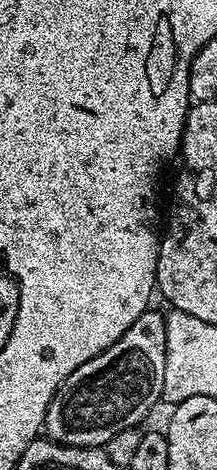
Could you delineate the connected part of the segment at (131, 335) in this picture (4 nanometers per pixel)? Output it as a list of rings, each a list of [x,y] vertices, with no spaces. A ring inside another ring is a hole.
[[[155,310],[143,311],[141,317],[137,317],[137,321],[133,321],[133,325],[129,325],[129,329],[125,329],[125,333],[121,333],[119,340],[113,345],[109,345],[109,349],[105,349],[105,353],[93,357],[93,361],[85,361],[85,365],[81,365],[77,369],[73,369],[73,373],[69,373],[67,380],[63,382],[57,389],[57,393],[52,397],[47,416],[43,418],[46,438],[52,439],[54,443],[64,443],[70,447],[102,448],[109,441],[109,437],[113,437],[113,433],[121,433],[130,427],[138,428],[139,422],[154,409],[155,402],[160,402],[163,399],[163,386],[165,385],[165,315],[162,310],[160,312]]]

